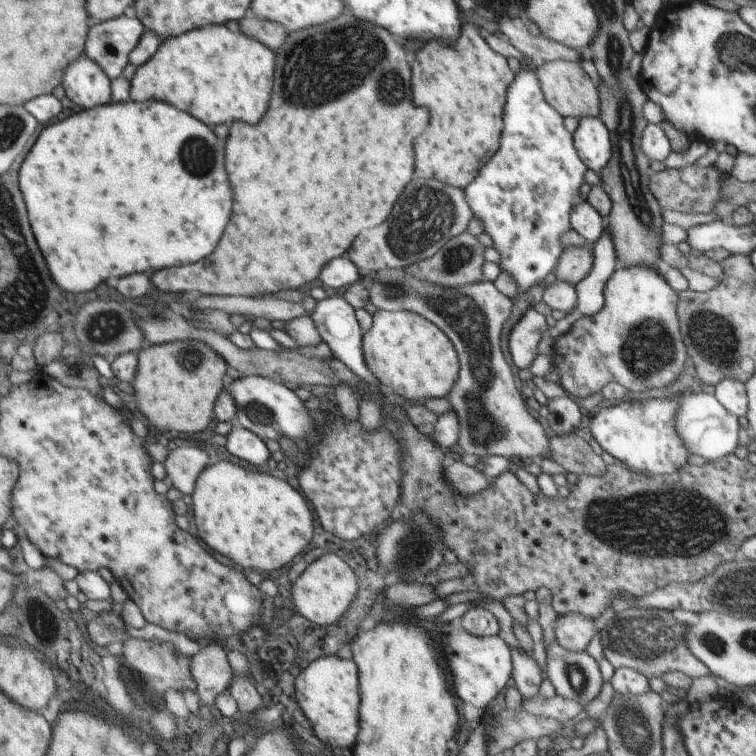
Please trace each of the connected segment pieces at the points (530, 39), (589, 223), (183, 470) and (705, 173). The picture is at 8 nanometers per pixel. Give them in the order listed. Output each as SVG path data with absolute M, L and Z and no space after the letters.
M504 18L500 31L522 55L532 58L536 63L565 59L580 64L585 58L580 50L545 38L543 34L532 36L525 23L518 18Z
M587 201L574 206L570 223L571 228L590 244L596 243L603 236L605 219Z
M190 443L182 444L180 447L172 446L168 458L166 458L166 461L163 463L167 471L167 480L165 485L166 488L168 488L168 486L175 486L184 495L192 495L199 474L202 473L203 470L206 469L207 466L213 462L213 458L213 454L207 447L200 446L198 444L194 448L190 446Z
M687 165L684 168L665 169L662 172L652 172L649 178L648 190L656 198L658 205L666 210L682 213L710 213L721 197L722 182L716 168L703 168L698 165Z

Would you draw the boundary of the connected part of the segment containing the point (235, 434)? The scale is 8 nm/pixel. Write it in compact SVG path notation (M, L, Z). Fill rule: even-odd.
M238 424L226 436L225 448L230 454L252 466L260 469L267 468L271 453L264 439L260 439L256 434L245 430Z

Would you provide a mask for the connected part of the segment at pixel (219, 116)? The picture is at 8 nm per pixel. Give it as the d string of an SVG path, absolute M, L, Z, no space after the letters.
M204 26L182 36L164 38L158 51L145 63L137 68L131 81L130 95L132 101L162 100L178 106L202 118L202 122L226 124L232 120L244 120L248 124L258 124L262 114L270 106L272 84L274 84L274 62L276 52L261 41L252 40L242 32L232 32L226 26Z

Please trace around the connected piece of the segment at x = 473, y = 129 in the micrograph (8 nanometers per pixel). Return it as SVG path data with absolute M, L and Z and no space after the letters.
M464 24L462 34L456 44L444 46L442 40L434 40L416 52L416 62L412 64L412 100L414 104L426 104L432 112L432 122L426 132L422 132L414 144L416 150L416 174L420 178L436 178L450 186L466 189L479 171L499 150L503 128L503 107L507 90L515 75L510 70L508 60L496 54L480 36L474 24Z

